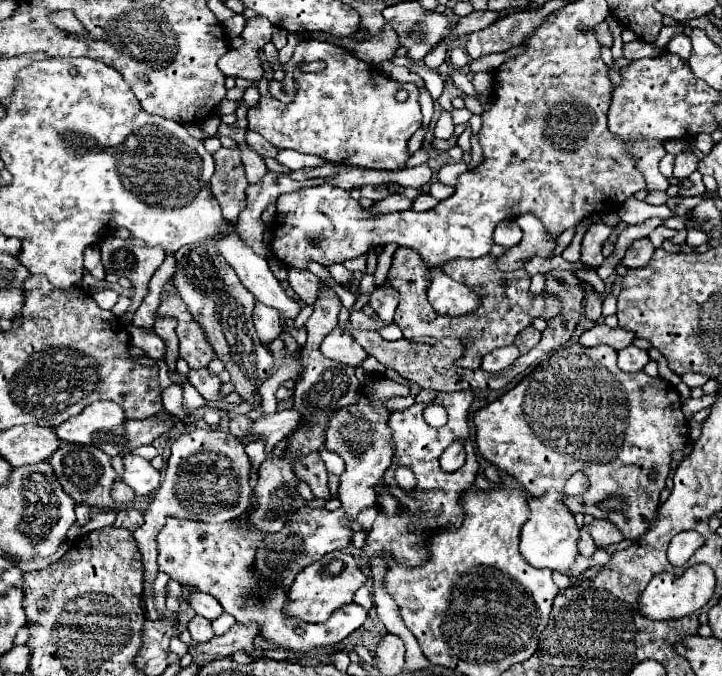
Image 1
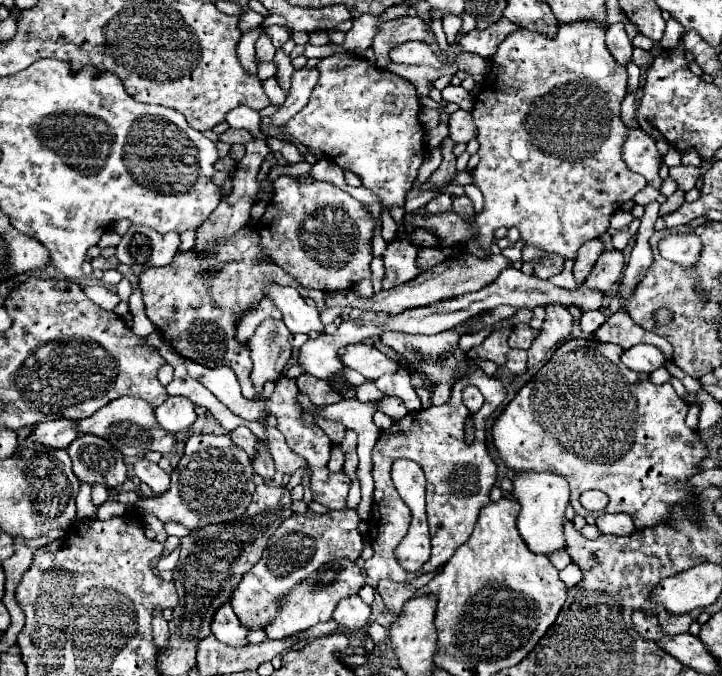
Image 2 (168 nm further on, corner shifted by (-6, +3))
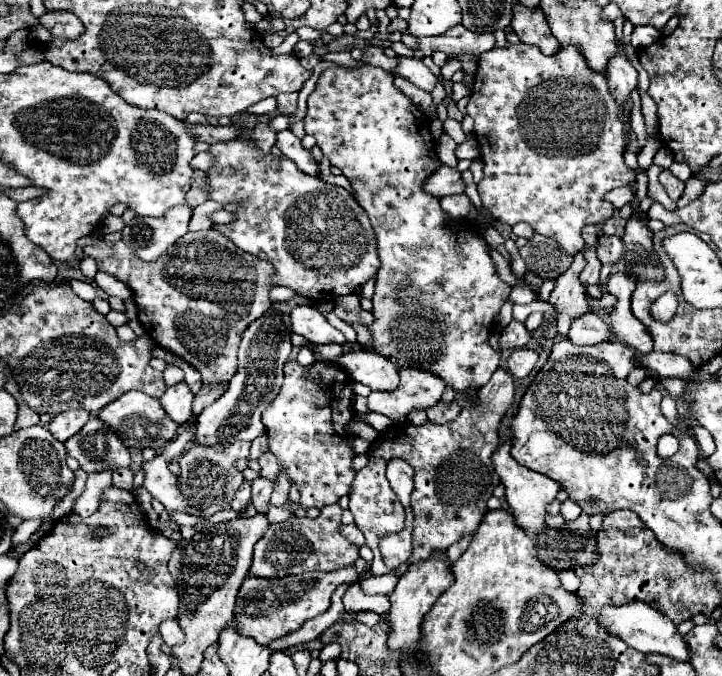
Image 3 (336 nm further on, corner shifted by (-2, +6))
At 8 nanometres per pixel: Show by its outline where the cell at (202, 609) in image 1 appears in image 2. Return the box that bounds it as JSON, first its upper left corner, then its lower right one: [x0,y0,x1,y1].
[211,604,247,646]

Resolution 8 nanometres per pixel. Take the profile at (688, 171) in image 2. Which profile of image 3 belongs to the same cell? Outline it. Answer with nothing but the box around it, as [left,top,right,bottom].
[659,169,685,201]

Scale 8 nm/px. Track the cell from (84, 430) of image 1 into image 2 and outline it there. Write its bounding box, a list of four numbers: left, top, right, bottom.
[77,398,175,456]

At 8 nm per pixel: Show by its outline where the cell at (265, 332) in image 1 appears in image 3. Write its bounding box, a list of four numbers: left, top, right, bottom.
[197,309,291,445]

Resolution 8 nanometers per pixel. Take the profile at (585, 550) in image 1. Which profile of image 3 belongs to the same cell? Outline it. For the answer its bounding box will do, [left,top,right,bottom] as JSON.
[561,499,583,521]

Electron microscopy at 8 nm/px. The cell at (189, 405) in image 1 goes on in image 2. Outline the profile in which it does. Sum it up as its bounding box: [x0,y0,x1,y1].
[155,396,197,434]

